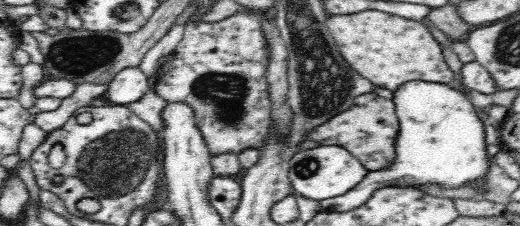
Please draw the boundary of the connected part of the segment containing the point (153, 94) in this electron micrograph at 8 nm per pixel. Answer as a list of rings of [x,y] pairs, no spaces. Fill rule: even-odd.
[[[158,74],[149,76],[149,90],[136,100],[126,104],[141,120],[148,122],[153,130],[157,132],[163,126],[163,119],[161,119],[161,110],[165,108],[167,101],[158,93],[156,86],[158,83]]]

